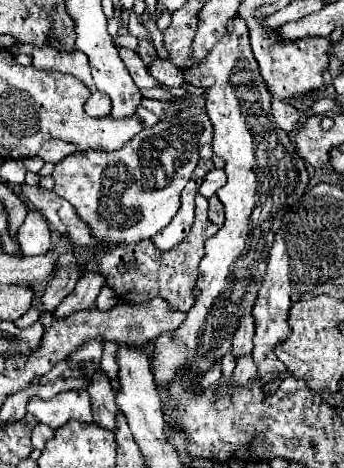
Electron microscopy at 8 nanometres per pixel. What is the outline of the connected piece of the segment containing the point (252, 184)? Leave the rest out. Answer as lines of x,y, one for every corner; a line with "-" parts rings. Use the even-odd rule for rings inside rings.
241,17
229,21
225,37
209,51
209,55
199,65
185,71
185,79
197,87
207,87
205,93
207,115
215,131
211,147
215,155
219,155
225,161
225,173
227,173
227,185
217,191
217,197
225,207
225,223
209,241
205,241
205,257
199,263
199,277
195,283
195,303
187,311
185,321
177,329
157,335
153,341
151,365
153,365
155,385
163,401
165,397
169,397
169,393
165,393
165,385
169,385
173,377
177,377
177,369
181,369
181,365
193,365
193,375
203,375
205,371
209,371
213,363
219,363
223,355
229,353
231,339
235,335
241,317
249,313
255,305
269,261
267,259
269,249
273,247
273,237
281,227
281,217
285,217
289,205
299,201
299,197
305,193
309,183
305,161
295,153
289,135
283,129
277,129
277,123
273,121
271,93
265,81
261,79
259,65
251,53
249,31

